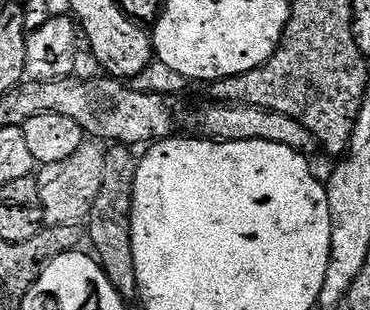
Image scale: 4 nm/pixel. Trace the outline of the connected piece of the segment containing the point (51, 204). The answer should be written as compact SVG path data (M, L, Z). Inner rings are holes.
M89 139L68 159L40 166L36 179L39 183L39 208L45 216L46 226L77 227L88 222L102 186L105 155L106 150L96 140Z

